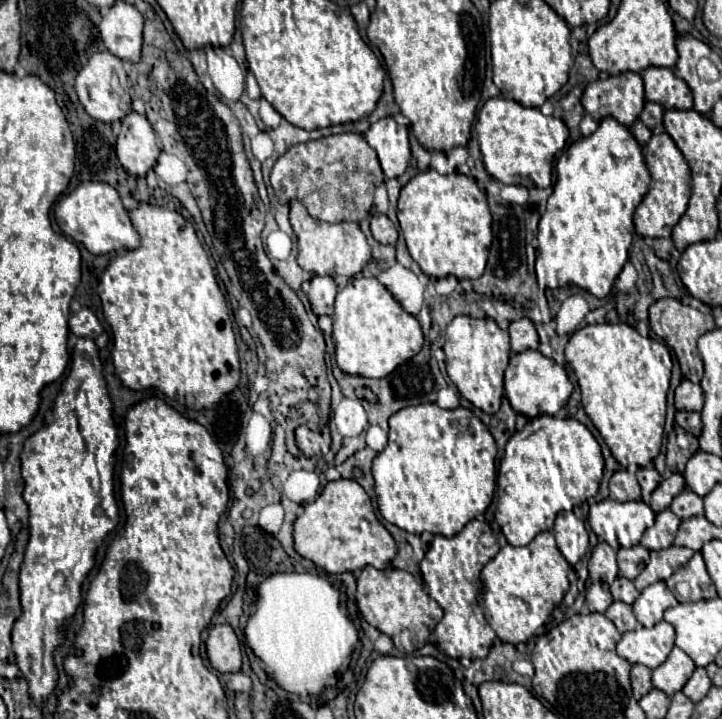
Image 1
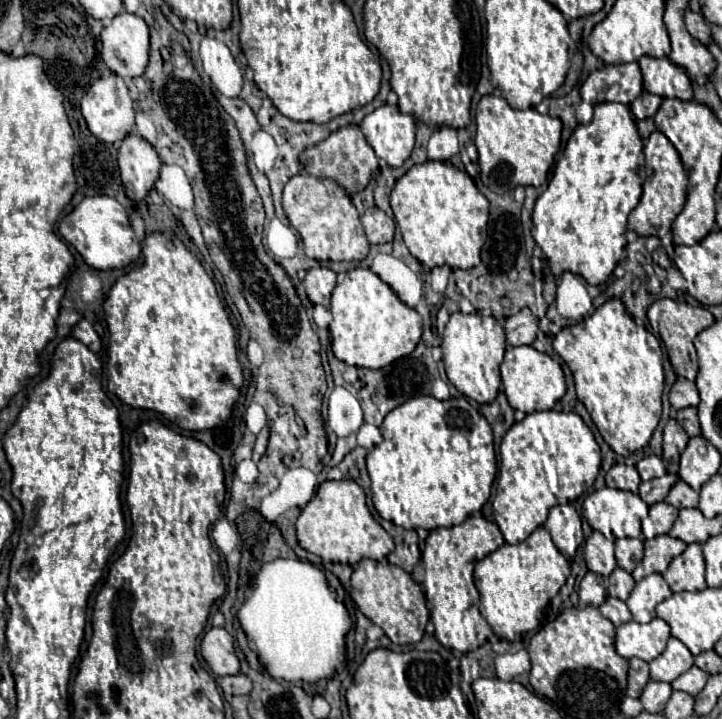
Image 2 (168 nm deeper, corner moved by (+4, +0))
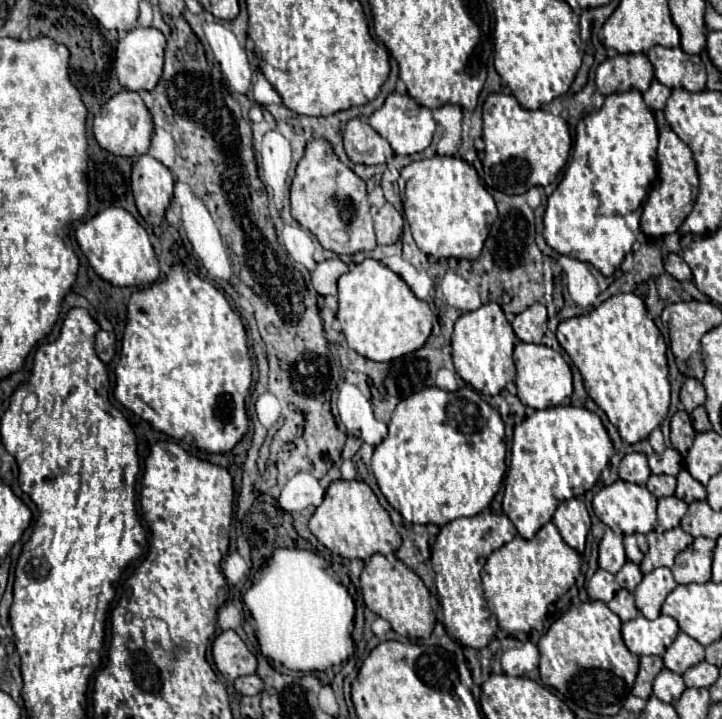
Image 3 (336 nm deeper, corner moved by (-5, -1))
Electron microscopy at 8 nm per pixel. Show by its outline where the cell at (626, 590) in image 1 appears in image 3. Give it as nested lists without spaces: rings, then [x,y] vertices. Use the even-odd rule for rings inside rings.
[[[628,560],[628,562],[622,566],[622,570],[616,574],[616,582],[618,582],[622,588],[634,592],[636,586],[638,586],[638,582],[642,582],[642,572],[640,572],[640,568],[638,568],[634,562]]]

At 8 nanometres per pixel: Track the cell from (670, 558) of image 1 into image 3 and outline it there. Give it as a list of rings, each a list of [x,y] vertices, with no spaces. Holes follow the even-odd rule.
[[[672,528],[668,532],[650,532],[646,536],[648,540],[648,554],[644,556],[642,564],[640,564],[640,570],[644,574],[648,574],[650,570],[654,568],[660,568],[660,566],[666,566],[666,568],[672,568],[674,566],[674,558],[678,552],[686,550],[690,544],[692,544],[692,536],[686,534],[682,528]]]

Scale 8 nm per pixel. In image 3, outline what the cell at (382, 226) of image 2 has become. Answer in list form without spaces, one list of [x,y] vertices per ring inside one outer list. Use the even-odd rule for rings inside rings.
[[[384,204],[382,208],[372,206],[372,218],[374,218],[374,230],[378,244],[394,244],[402,234],[402,216],[392,204]]]

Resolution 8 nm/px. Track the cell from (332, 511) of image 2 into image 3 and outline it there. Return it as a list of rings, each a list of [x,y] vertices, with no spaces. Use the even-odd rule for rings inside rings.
[[[334,480],[324,494],[324,502],[312,514],[308,528],[320,544],[324,544],[330,552],[342,558],[366,560],[376,552],[388,556],[394,554],[402,544],[400,534],[392,526],[388,512],[380,506],[372,488],[362,480],[350,480],[350,482]]]

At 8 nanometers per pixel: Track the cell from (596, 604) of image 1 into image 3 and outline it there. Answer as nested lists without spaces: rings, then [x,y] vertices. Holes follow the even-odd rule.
[[[596,570],[596,574],[592,576],[592,580],[588,582],[588,596],[592,600],[600,600],[600,602],[610,602],[610,598],[620,590],[618,582],[614,580],[614,576],[606,570]]]

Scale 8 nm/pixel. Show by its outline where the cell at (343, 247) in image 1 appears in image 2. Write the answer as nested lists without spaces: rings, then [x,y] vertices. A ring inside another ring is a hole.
[[[293,175],[283,189],[283,209],[289,223],[299,231],[307,257],[317,261],[361,261],[367,257],[369,241],[359,223],[359,213],[345,189],[333,179]]]

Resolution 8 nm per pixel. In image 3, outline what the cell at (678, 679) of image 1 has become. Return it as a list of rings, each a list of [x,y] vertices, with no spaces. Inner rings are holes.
[[[680,632],[678,638],[662,656],[662,660],[664,660],[664,668],[668,668],[670,672],[684,674],[690,666],[696,666],[698,662],[704,660],[704,646],[698,644],[694,638],[690,638],[688,634]]]

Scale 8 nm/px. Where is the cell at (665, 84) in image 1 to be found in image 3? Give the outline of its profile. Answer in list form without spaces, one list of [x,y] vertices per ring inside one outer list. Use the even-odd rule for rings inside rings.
[[[654,46],[648,50],[648,60],[654,66],[654,76],[668,88],[684,88],[702,92],[706,86],[706,68],[700,56],[690,56],[682,48]]]

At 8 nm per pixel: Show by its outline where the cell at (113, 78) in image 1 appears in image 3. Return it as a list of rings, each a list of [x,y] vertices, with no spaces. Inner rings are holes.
[[[120,90],[118,94],[114,94],[96,114],[94,118],[94,126],[92,132],[98,140],[98,144],[116,154],[116,156],[140,156],[148,152],[150,146],[150,138],[152,138],[152,116],[148,112],[148,108],[144,106],[142,98],[138,96],[138,92],[132,90]]]

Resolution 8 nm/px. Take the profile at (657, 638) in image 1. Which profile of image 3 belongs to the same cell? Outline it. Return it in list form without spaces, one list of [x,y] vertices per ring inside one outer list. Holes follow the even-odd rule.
[[[660,614],[656,620],[638,616],[622,626],[622,638],[628,650],[636,656],[662,656],[666,648],[674,642],[678,632],[678,622],[664,614]]]

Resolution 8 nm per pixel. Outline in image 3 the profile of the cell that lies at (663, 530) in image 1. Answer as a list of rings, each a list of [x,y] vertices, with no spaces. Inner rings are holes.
[[[676,496],[660,498],[658,500],[658,528],[656,530],[666,532],[672,528],[678,528],[686,510],[688,510],[688,504]]]

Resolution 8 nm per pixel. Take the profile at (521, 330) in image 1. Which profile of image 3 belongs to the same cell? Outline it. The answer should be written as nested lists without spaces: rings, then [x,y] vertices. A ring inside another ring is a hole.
[[[532,304],[514,318],[512,328],[518,340],[540,344],[546,334],[546,322],[548,322],[546,308],[542,304]]]

